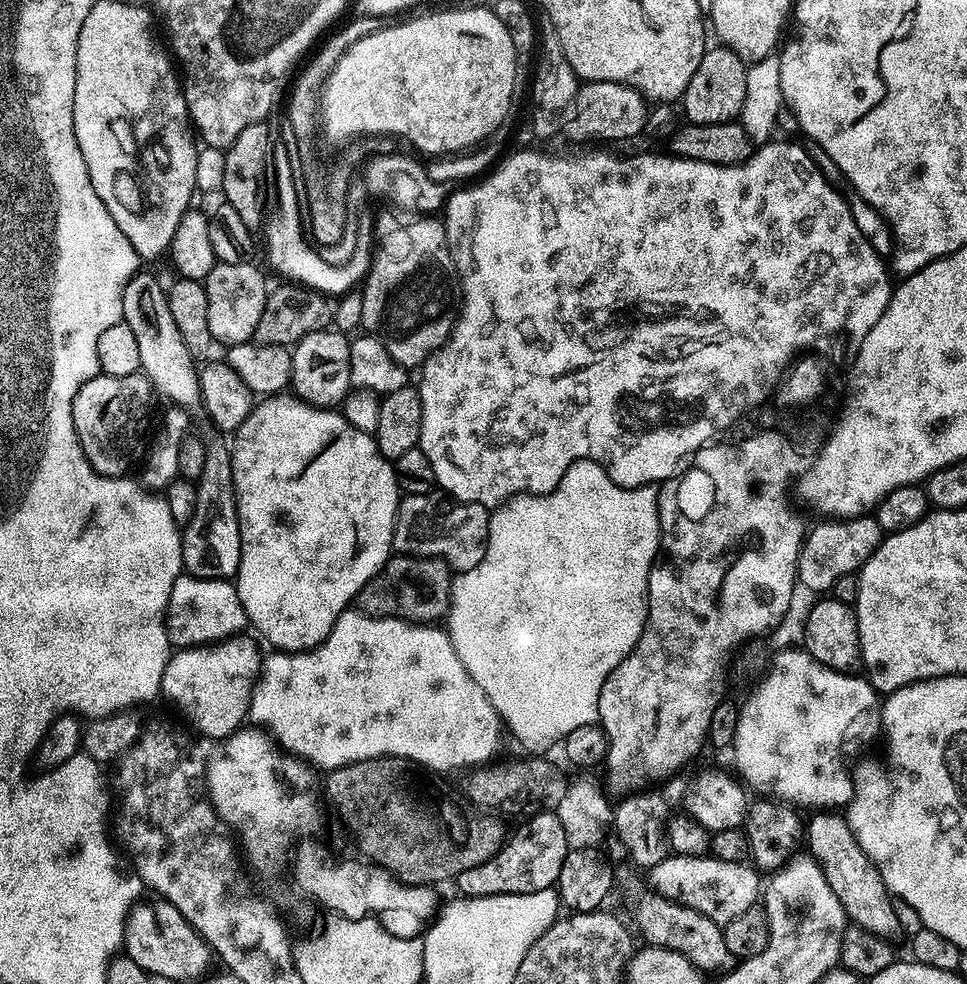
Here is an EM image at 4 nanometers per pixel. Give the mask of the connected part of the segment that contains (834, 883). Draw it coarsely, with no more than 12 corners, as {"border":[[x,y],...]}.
{"border":[[820,810],[806,848],[845,917],[896,942],[894,897],[847,819]]}

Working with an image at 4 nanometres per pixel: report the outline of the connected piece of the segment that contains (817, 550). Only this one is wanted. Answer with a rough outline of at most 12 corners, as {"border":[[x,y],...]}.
{"border":[[875,515],[805,535],[799,583],[816,594],[859,573],[886,533]]}

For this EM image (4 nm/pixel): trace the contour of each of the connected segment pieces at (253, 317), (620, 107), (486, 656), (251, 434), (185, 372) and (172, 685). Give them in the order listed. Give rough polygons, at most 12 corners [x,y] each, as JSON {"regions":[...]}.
{"regions":[[[217,262],[202,281],[210,331],[249,343],[270,284],[252,265]],[[590,80],[571,103],[576,142],[643,133],[649,101],[630,86]],[[575,460],[488,517],[446,631],[525,753],[599,721],[657,485]],[[261,399],[230,444],[249,625],[310,652],[393,555],[393,461]],[[142,270],[123,291],[123,323],[155,393],[202,404],[199,371],[167,291]],[[247,636],[177,649],[161,693],[201,737],[247,719],[264,657]]]}

